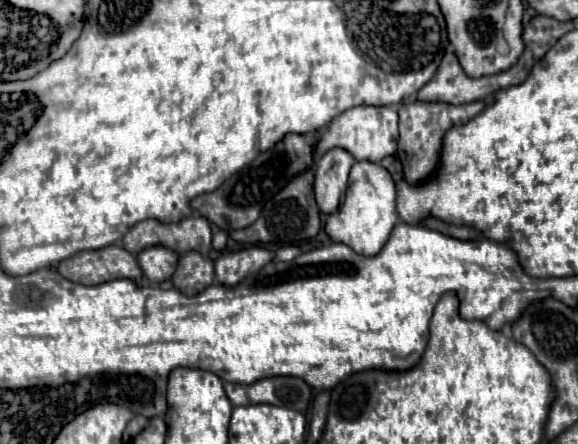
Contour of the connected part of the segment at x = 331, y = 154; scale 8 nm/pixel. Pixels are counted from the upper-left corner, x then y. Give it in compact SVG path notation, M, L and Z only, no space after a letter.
M330 149L316 161L316 203L322 213L336 213L340 205L340 195L346 189L350 167L354 157L344 149Z

